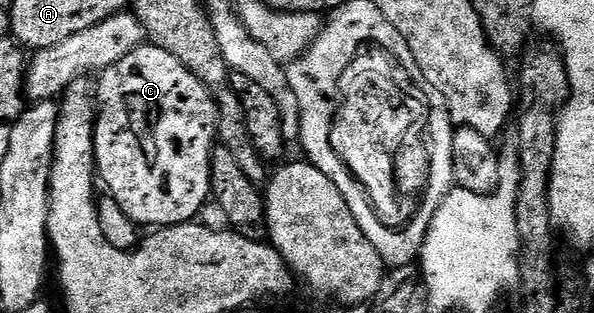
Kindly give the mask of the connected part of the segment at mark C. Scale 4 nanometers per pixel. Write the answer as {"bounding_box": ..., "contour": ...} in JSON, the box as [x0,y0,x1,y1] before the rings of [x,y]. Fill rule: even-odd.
{"bounding_box":[93,44,218,228],"contour":[[[146,44],[140,46],[123,58],[119,64],[105,70],[101,75],[101,86],[96,87],[95,94],[99,99],[100,110],[95,118],[93,127],[93,156],[95,159],[95,170],[105,181],[107,194],[118,202],[120,208],[135,222],[138,227],[153,226],[149,228],[164,228],[166,226],[178,226],[184,222],[194,221],[198,217],[197,213],[205,206],[205,201],[210,201],[212,188],[212,158],[213,149],[218,145],[217,136],[217,105],[211,96],[211,92],[205,87],[204,83],[192,74],[183,63],[171,56],[171,52],[167,52],[163,48]]]}

